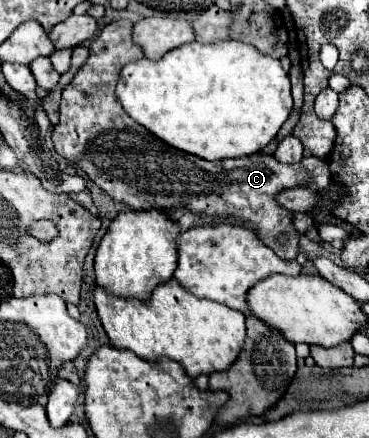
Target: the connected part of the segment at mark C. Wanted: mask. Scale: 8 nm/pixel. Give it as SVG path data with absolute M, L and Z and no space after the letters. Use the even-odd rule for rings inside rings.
M127 19L113 21L97 33L97 37L89 45L89 59L77 71L73 81L63 89L63 97L59 105L59 123L53 127L55 151L61 157L73 161L79 169L83 169L89 175L89 179L93 179L101 189L105 189L107 195L111 195L119 203L125 203L133 211L175 207L175 209L187 209L199 215L217 217L225 221L233 217L243 225L249 223L247 227L251 227L253 233L261 239L261 243L273 249L277 257L285 261L295 259L299 249L299 233L293 227L291 211L287 211L277 203L277 195L285 189L295 189L309 183L311 177L309 177L309 171L303 167L303 163L293 163L293 165L279 163L273 155L265 155L265 153L253 153L249 157L237 157L237 159L205 161L197 155L189 155L179 149L173 149L171 145L157 139L145 127L135 123L115 99L115 85L117 85L121 65L141 55L143 55L143 49L133 41L133 23ZM281 231L285 231L289 237L289 243L285 247L277 243L277 237Z

